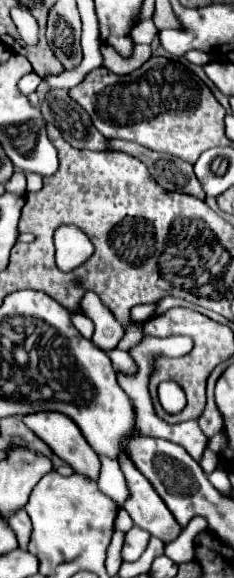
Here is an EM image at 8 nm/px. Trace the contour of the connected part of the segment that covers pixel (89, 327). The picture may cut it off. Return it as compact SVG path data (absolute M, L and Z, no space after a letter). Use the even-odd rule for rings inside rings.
M74 314L74 316L72 316L72 324L76 326L76 330L78 330L84 338L92 338L94 324L92 324L90 318L86 318L84 314Z

